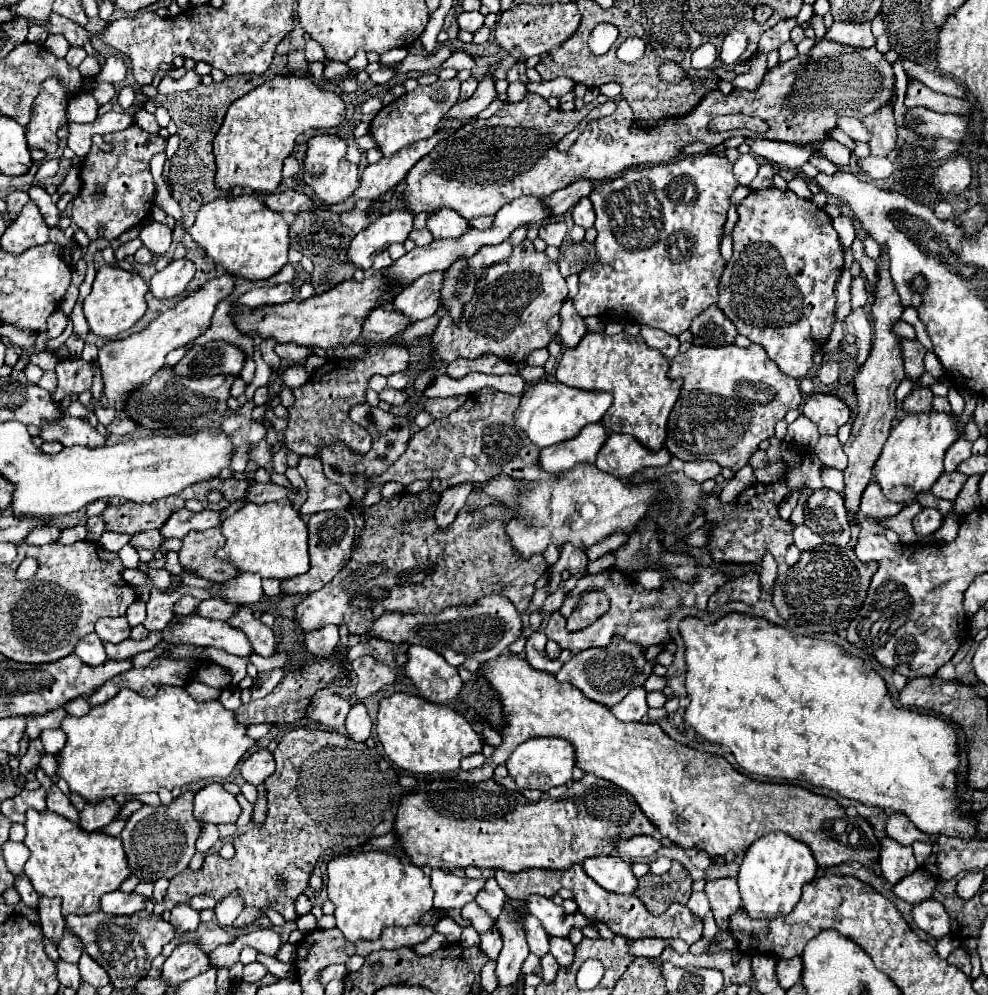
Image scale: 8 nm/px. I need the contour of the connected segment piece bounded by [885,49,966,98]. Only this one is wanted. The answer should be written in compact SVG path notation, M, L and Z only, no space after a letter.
M895 49L889 51L885 59L888 62L899 59L902 64L904 64L904 70L906 70L908 76L918 78L922 84L926 84L926 86L928 86L930 90L934 90L934 92L948 94L948 96L956 96L956 98L966 98L966 88L964 88L962 84L954 82L954 80L948 78L948 76L942 76L940 72L930 72L930 70L918 66L918 62L914 62L914 60L906 60L904 57L901 58L901 55Z

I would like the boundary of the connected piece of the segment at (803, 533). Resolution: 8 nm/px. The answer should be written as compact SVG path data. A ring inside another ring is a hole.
M796 526L794 528L794 544L802 550L802 552L806 552L806 550L812 550L812 548L816 548L816 546L820 546L822 544L822 538L818 536L818 534L814 534L810 528L806 528L806 526Z

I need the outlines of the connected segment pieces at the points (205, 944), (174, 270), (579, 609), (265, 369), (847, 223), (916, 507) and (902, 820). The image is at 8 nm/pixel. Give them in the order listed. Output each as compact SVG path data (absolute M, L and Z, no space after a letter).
M200 922L198 930L196 932L190 932L184 936L184 942L186 940L194 940L198 938L198 944L202 946L204 952L212 952L216 950L220 944L232 944L232 940L236 940L234 934L226 932L222 926L218 926L216 922Z
M186 258L174 260L164 270L160 270L152 276L150 292L160 300L180 296L180 294L184 294L194 272L196 272L196 266L190 260L186 260Z
M588 592L580 598L578 606L570 614L570 618L566 620L566 626L568 626L568 630L578 632L580 628L586 628L588 624L594 624L600 616L604 616L604 612L608 612L608 596Z
M256 336L256 338L254 338L254 362L256 362L256 372L254 372L254 380L252 380L252 382L248 384L248 388L246 388L248 400L252 400L254 390L260 388L260 386L266 386L268 380L270 380L270 376L272 376L272 368L262 360L260 344L262 344L262 338Z
M842 214L842 216L838 216L838 218L834 218L832 220L834 222L834 230L838 232L838 236L840 236L840 242L842 244L852 244L852 240L854 240L854 222L852 222L852 218L850 216L846 216L846 214Z
M912 502L912 504L906 504L902 508L900 514L896 514L894 518L890 520L876 520L878 524L882 524L884 528L890 528L894 530L898 536L900 536L900 542L903 544L915 544L919 541L918 535L915 533L912 526L912 518L922 510L922 506L918 502Z
M890 814L888 816L888 822L886 822L886 832L892 840L896 840L898 844L904 844L904 846L910 846L912 842L916 840L936 840L936 836L926 836L924 832L920 832L912 822L908 822L908 818L904 814Z

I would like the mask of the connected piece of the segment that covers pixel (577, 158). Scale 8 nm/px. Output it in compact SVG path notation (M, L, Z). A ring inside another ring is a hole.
M824 38L808 54L798 54L770 68L756 90L732 90L728 96L720 90L712 90L688 116L664 120L652 128L636 126L628 102L622 96L616 96L616 112L606 118L590 120L566 152L560 152L556 146L580 124L582 116L578 110L554 110L542 96L526 92L524 100L504 104L488 120L466 124L424 156L406 176L404 200L414 214L424 210L432 214L446 206L466 220L494 216L504 204L522 196L546 198L576 180L608 180L630 166L670 162L682 154L686 144L698 140L706 142L706 124L720 114L758 116L772 128L766 132L766 138L790 144L810 144L832 132L832 118L864 118L884 106L890 100L892 90L892 66L876 46L848 48L846 44Z

